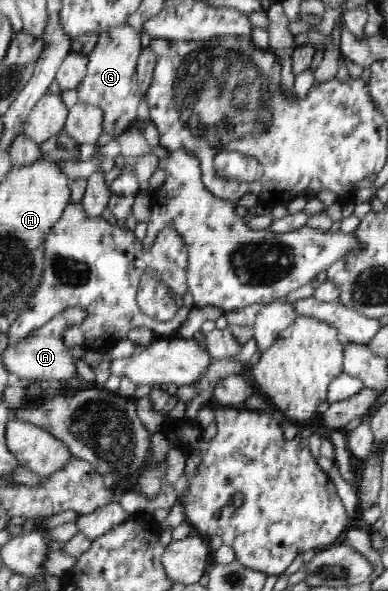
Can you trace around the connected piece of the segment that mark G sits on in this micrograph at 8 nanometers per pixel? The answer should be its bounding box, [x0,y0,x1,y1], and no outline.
[76,24,142,135]

